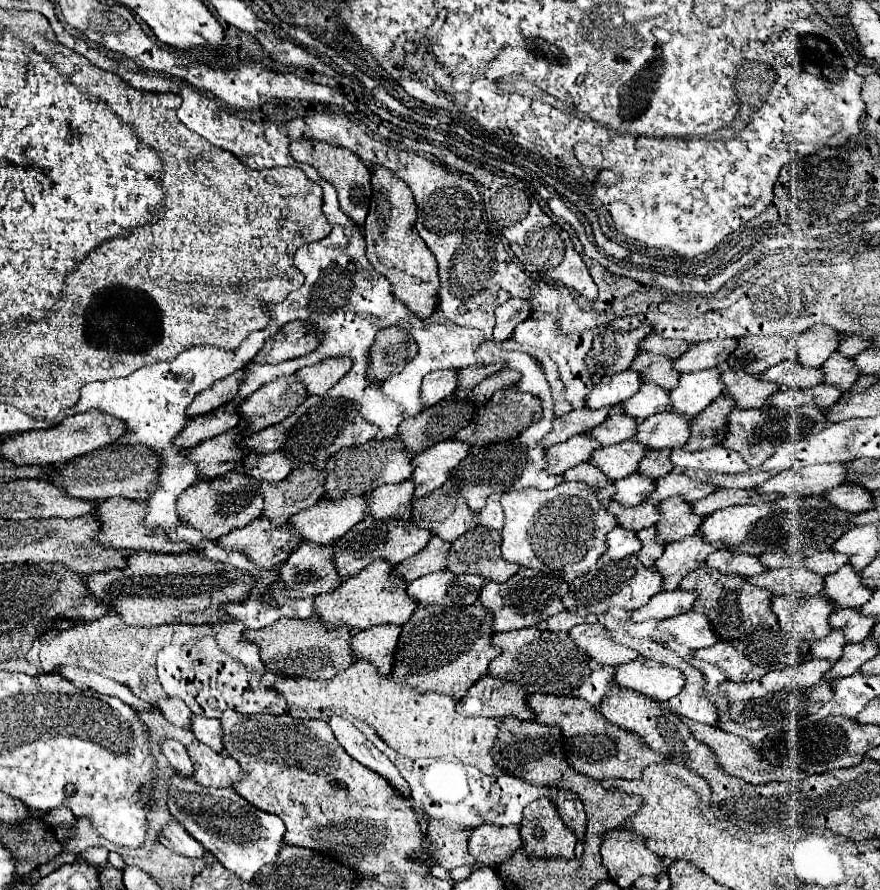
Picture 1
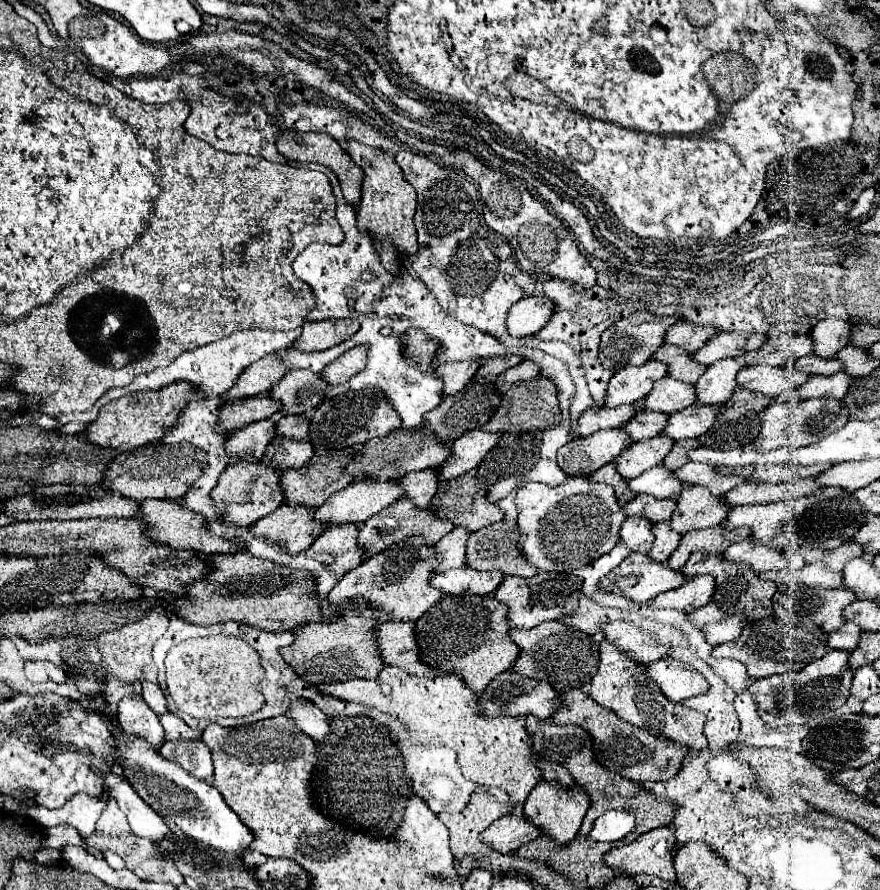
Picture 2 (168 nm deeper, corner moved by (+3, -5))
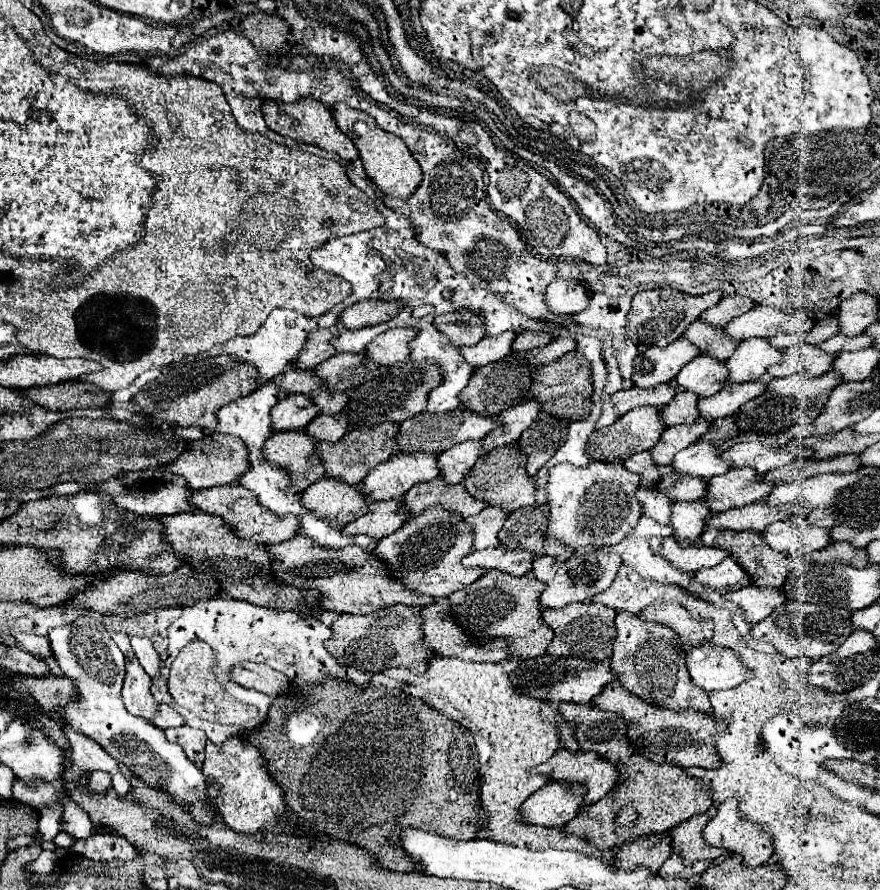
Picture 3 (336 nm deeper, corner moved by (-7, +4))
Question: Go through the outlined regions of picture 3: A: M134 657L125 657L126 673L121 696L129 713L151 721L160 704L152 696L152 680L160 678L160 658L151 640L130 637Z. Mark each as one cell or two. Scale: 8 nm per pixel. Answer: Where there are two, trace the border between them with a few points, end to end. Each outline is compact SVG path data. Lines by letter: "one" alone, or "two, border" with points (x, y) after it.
A: two, border (134, 656), (144, 671), (153, 678)

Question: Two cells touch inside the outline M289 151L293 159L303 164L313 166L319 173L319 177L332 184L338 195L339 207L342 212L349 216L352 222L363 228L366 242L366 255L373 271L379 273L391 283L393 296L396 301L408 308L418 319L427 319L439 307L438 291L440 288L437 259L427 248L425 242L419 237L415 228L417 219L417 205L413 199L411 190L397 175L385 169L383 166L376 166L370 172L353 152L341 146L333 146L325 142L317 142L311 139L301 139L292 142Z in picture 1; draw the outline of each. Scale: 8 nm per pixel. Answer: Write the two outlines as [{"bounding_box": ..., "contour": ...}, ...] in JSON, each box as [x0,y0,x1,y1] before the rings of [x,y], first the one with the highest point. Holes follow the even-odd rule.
[{"bounding_box":[289,139,372,228],"contour":[[[301,139],[292,142],[289,151],[293,159],[313,166],[319,177],[332,184],[338,195],[339,207],[360,228],[365,225],[372,196],[371,173],[353,152],[341,146],[333,146],[325,142]]]},{"bounding_box":[363,166,440,319],"contour":[[[383,166],[374,167],[371,184],[371,203],[363,227],[367,258],[373,271],[391,283],[396,301],[402,302],[418,319],[427,319],[439,307],[440,281],[437,259],[415,228],[417,205],[411,190]]]}]

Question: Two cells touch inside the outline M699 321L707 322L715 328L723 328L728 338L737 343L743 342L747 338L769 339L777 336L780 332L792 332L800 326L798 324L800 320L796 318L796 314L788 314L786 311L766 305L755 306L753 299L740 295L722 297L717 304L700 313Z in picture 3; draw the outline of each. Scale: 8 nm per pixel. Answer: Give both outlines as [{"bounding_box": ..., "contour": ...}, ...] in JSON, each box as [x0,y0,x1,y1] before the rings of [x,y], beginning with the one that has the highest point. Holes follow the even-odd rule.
[{"bounding_box":[699,295,755,328],"contour":[[[740,295],[722,297],[717,304],[700,313],[699,321],[707,322],[715,328],[723,328],[733,318],[749,312],[754,307],[755,302],[748,297]]]},{"bounding_box":[723,305,800,342],"contour":[[[758,305],[737,318],[733,318],[723,327],[728,338],[734,342],[743,342],[747,338],[771,338],[780,332],[792,332],[800,324],[796,314],[788,314],[776,307]]]}]

